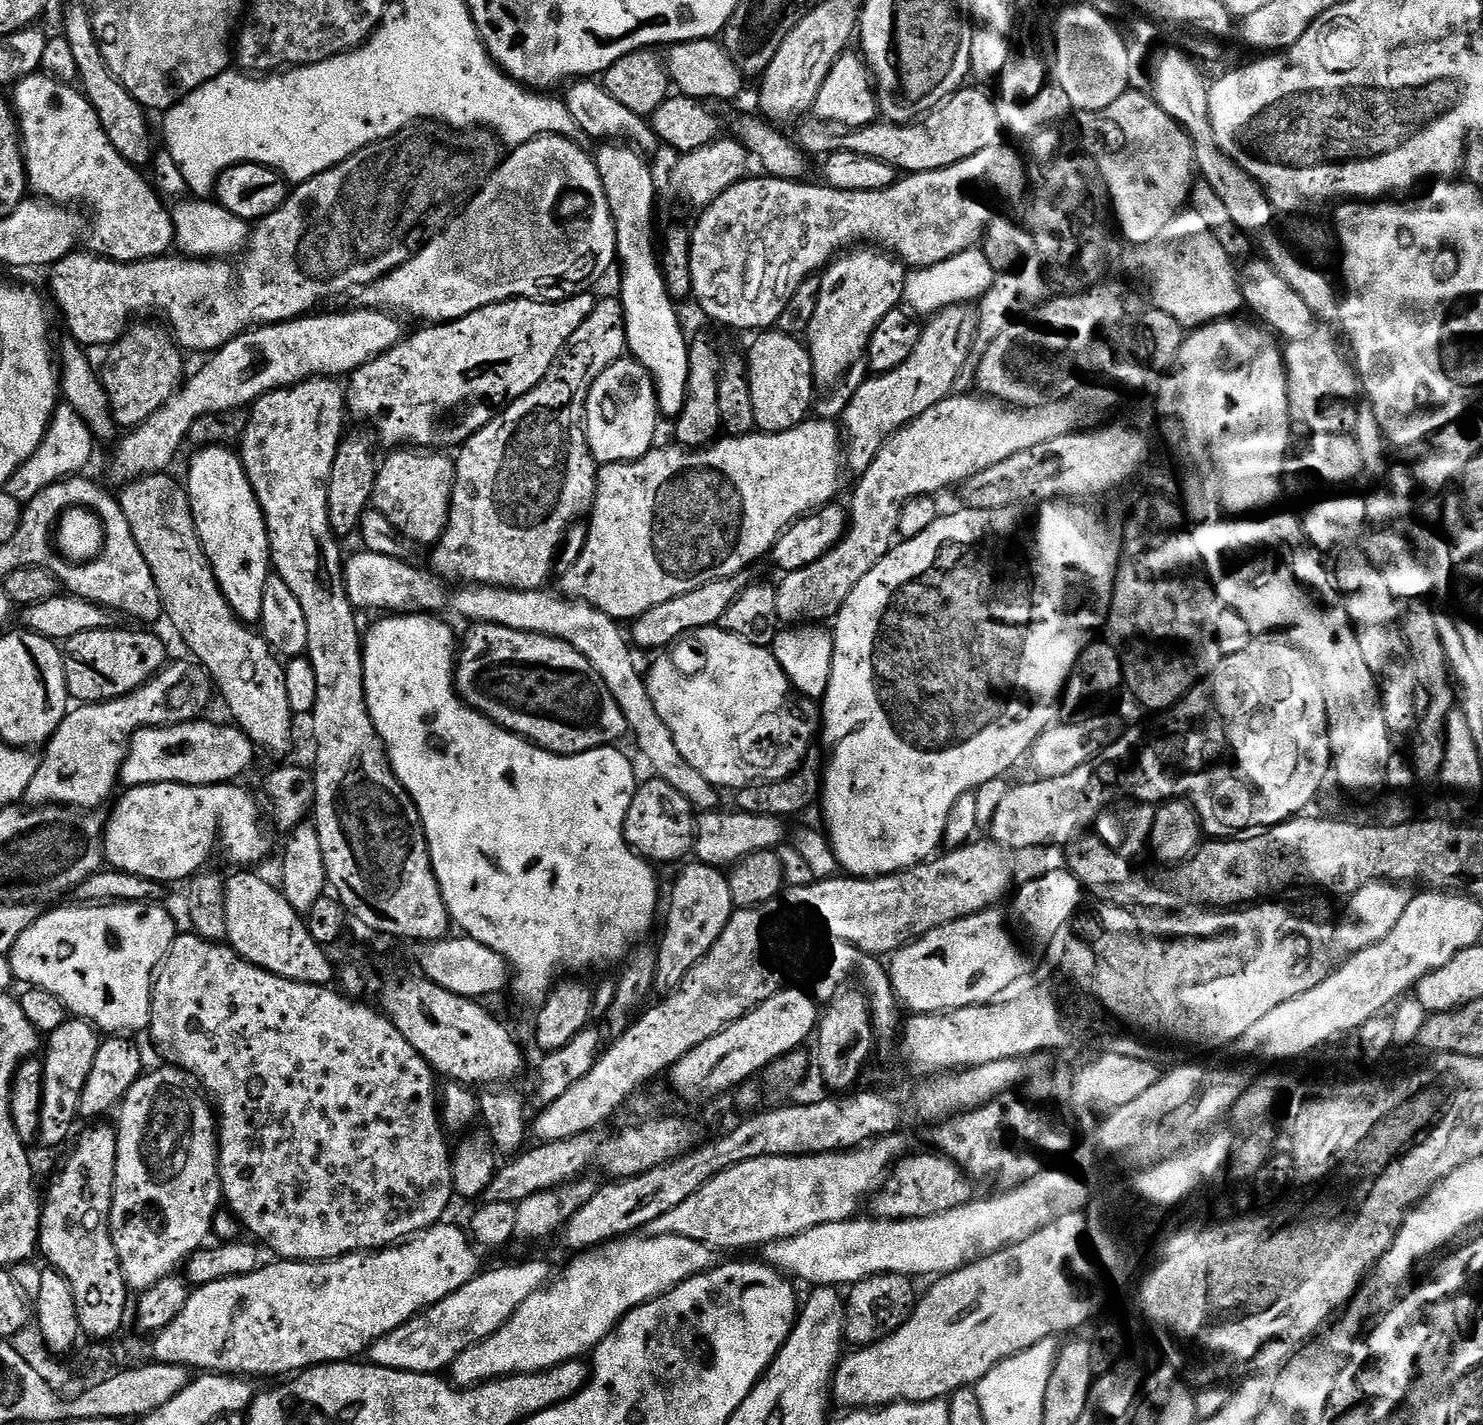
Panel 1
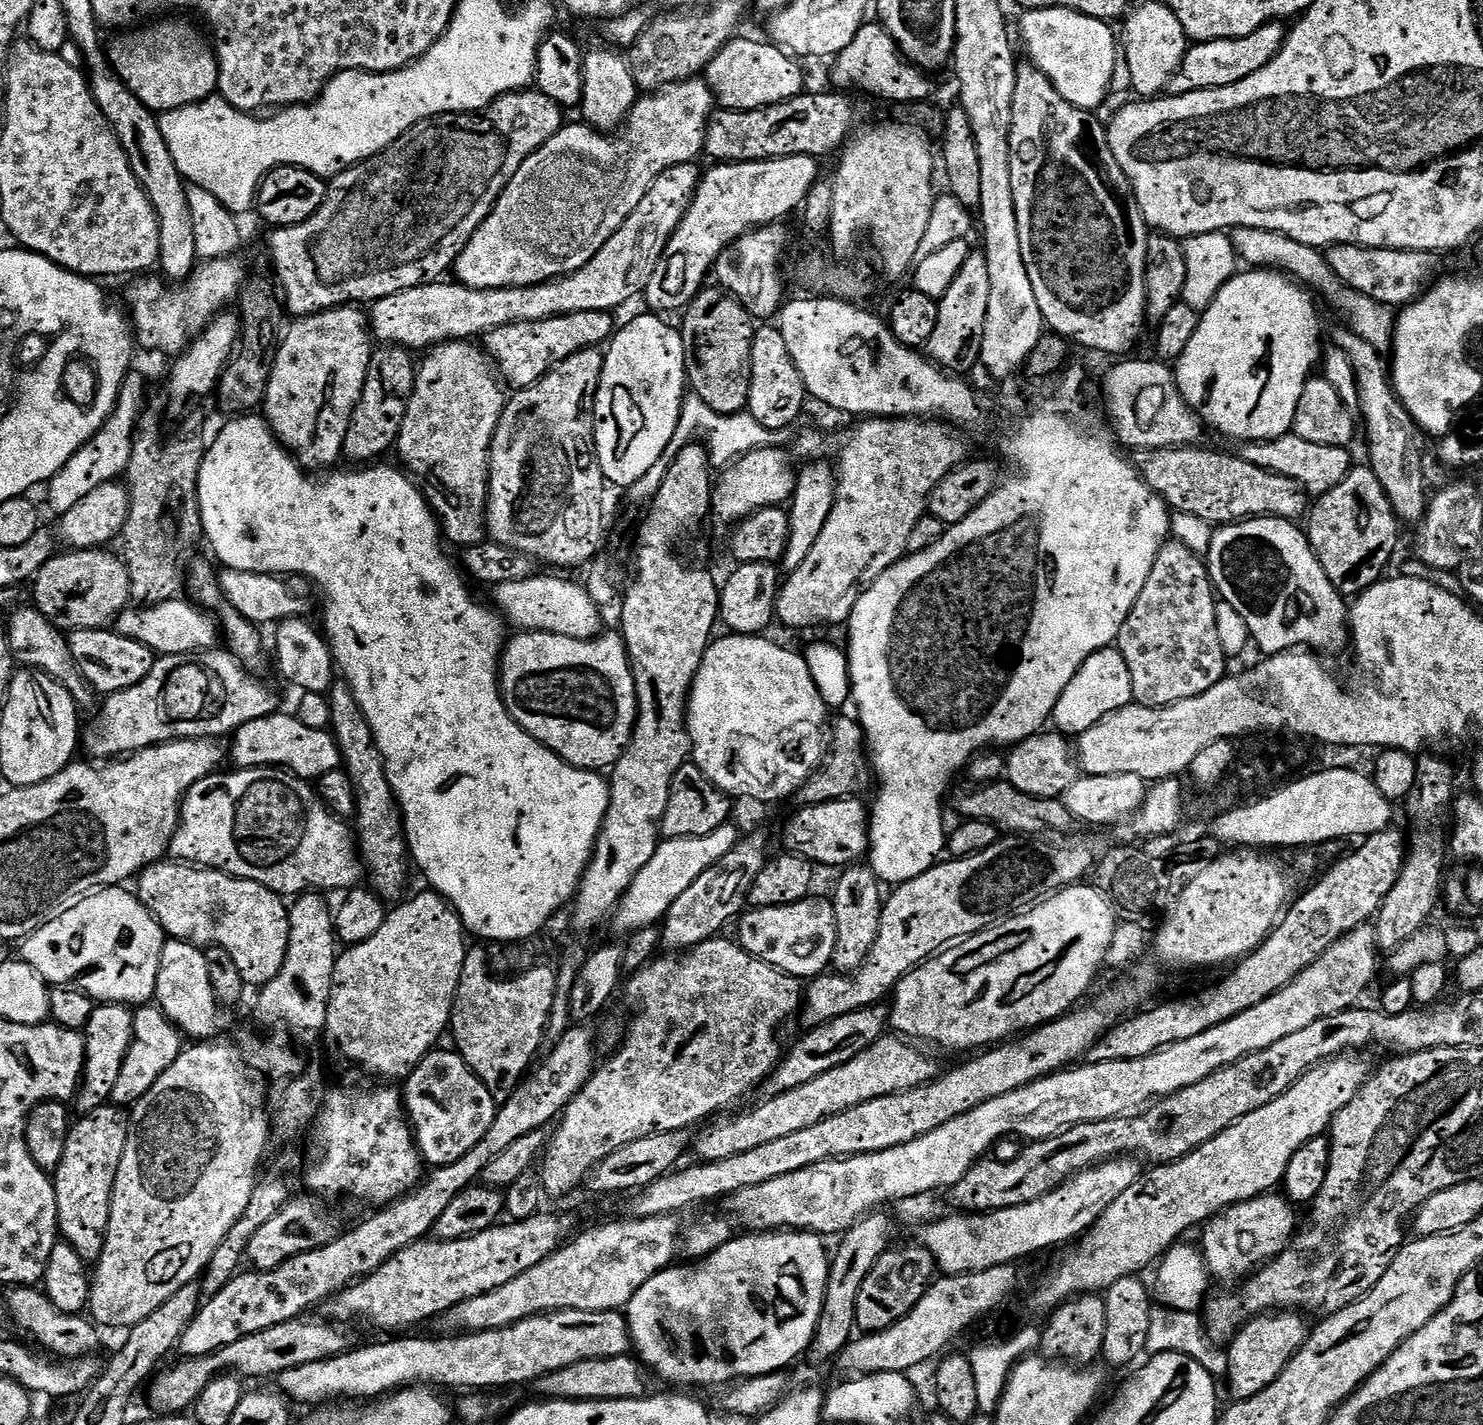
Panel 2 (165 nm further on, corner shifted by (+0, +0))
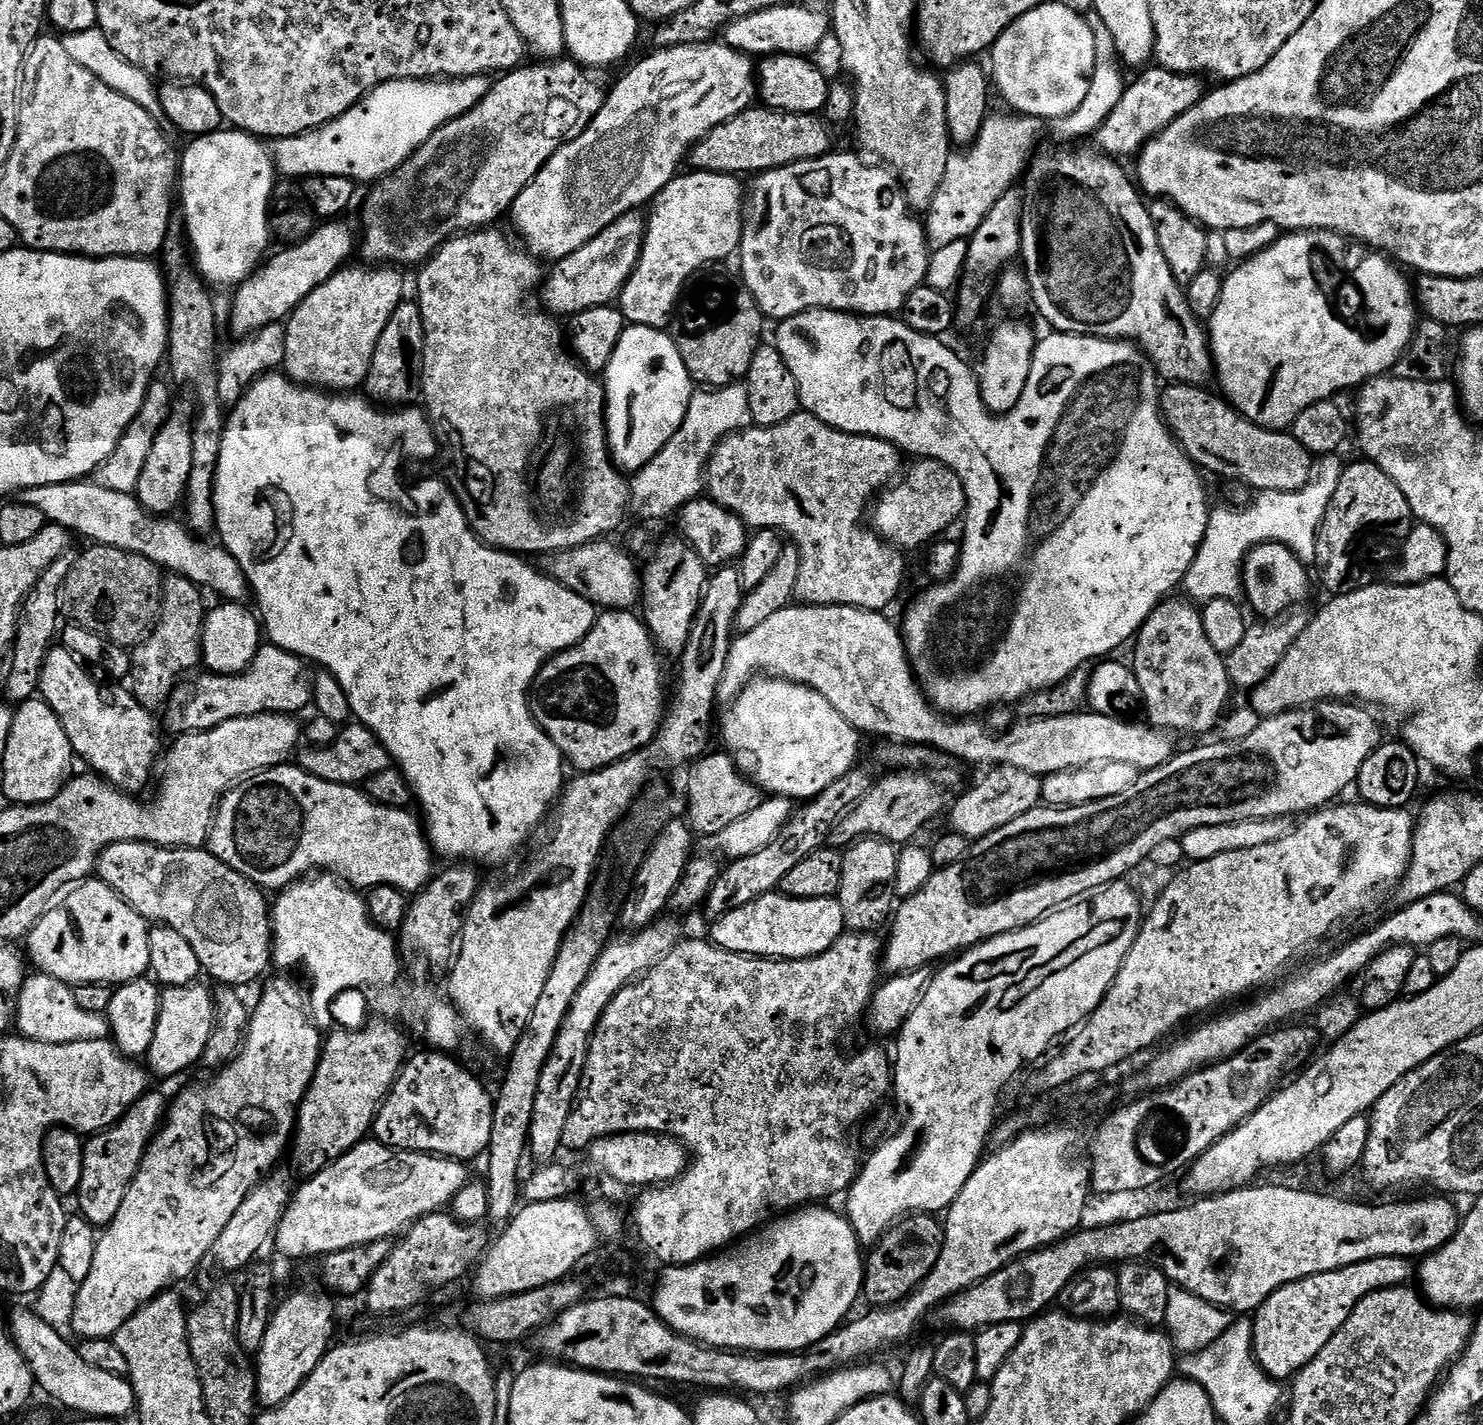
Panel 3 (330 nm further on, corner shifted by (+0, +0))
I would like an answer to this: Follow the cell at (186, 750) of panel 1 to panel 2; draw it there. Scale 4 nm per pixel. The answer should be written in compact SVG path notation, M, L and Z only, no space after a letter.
M273 714L266 718L254 718L254 722L246 722L241 728L231 733L232 752L230 748L230 760L233 760L237 769L241 768L282 768L285 772L300 777L301 780L309 782L319 781L320 777L337 771L341 767L340 747L336 745L336 738L331 731L323 728L311 728L302 726L295 715L280 716Z

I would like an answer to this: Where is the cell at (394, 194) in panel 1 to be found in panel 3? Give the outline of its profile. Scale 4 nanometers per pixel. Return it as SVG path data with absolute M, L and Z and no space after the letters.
M562 58L557 62L536 62L533 68L529 66L521 66L507 74L501 75L500 80L489 87L488 93L475 104L469 112L462 114L456 120L452 120L449 124L444 124L439 130L430 137L425 144L416 151L406 163L397 168L390 176L385 176L383 180L375 185L376 188L368 196L368 201L364 204L364 234L362 230L362 239L358 244L359 255L364 255L369 265L372 266L404 266L400 264L416 264L423 265L432 259L436 252L449 240L455 239L456 236L463 236L466 232L474 232L483 230L497 223L496 219L500 215L507 213L512 207L512 203L518 198L518 194L522 194L522 190L526 190L526 186L533 180L542 170L542 166L546 166L546 162L550 162L550 158L564 144L574 142L574 138L578 138L590 126L590 122L598 114L598 110L602 110L606 99L605 89L600 89L594 81L591 80L589 73L581 68L575 60L571 58Z

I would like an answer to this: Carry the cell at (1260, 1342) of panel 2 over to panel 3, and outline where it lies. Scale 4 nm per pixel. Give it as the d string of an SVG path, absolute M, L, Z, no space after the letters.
M1387 1256L1358 1262L1352 1268L1307 1276L1280 1287L1259 1305L1252 1318L1252 1351L1257 1364L1278 1382L1295 1377L1345 1325L1362 1298L1372 1292L1405 1285L1411 1272L1413 1275L1414 1264L1409 1257Z

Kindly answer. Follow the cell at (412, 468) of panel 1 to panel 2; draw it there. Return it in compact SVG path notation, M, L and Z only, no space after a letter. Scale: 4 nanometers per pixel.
M450 340L435 345L427 356L428 361L420 364L415 373L412 397L406 406L406 418L402 418L395 451L400 452L399 463L424 493L424 500L436 515L443 535L459 546L480 544L486 539L488 523L488 451L504 413L505 385L492 357L479 343Z

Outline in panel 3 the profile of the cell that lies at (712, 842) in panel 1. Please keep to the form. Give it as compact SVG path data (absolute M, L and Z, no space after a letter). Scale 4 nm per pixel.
M900 770L895 774L888 774L888 777L877 779L875 786L864 795L862 802L855 804L844 817L832 828L828 836L828 844L837 850L847 849L856 843L857 840L865 838L875 838L886 840L889 844L897 846L908 846L912 840L940 811L944 808L944 792L931 780L931 775L920 770Z

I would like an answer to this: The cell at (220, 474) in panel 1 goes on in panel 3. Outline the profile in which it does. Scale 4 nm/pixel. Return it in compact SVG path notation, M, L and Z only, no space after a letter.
M265 374L251 384L226 416L214 490L216 532L219 543L239 562L248 579L267 639L313 665L320 664L316 666L336 676L342 690L346 690L353 717L386 746L395 767L412 787L415 803L424 811L422 820L433 853L437 857L449 856L452 862L471 862L476 866L504 864L519 854L520 847L539 830L547 816L549 819L566 787L565 758L532 716L532 684L552 657L573 648L590 634L596 625L598 609L582 594L574 594L574 590L562 586L541 569L540 573L531 568L527 559L484 543L468 525L447 479L428 476L432 472L432 459L437 456L436 433L419 407L378 410L375 403L360 394L329 394L295 384L283 374Z

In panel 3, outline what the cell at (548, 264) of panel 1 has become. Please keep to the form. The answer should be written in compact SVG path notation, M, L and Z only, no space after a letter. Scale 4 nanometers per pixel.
M723 42L684 44L653 53L653 56L638 61L613 86L612 92L610 88L602 110L598 110L586 131L574 138L574 142L558 149L512 203L512 224L524 239L523 247L537 260L565 260L570 254L582 250L586 242L598 238L602 230L627 212L643 209L681 171L680 163L683 160L685 163L697 142L730 118L753 107L757 99L753 61Z

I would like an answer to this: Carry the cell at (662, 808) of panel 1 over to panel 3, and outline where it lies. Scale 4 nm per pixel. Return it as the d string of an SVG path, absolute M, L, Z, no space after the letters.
M727 751L705 754L691 765L688 776L688 816L686 823L697 837L711 838L726 830L730 822L746 818L750 810L758 810L762 793L755 782L749 780L736 766Z

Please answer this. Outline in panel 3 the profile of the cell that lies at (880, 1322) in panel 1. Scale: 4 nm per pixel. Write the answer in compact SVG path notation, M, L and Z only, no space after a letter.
M909 1214L899 1222L892 1225L884 1236L867 1253L864 1265L864 1286L862 1289L863 1299L869 1300L869 1305L878 1308L889 1308L899 1300L905 1300L918 1285L923 1284L924 1279L934 1270L938 1262L938 1254L944 1245L944 1230L941 1221L932 1214Z

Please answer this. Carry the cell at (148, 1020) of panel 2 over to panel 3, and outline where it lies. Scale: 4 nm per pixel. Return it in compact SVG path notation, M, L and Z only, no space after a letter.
M202 984L165 987L161 991L158 1027L154 1030L154 1042L146 1057L147 1071L153 1077L161 1076L168 1080L203 1061L206 1042L210 1042L210 1034L216 1025L216 1001L213 993L207 992Z

